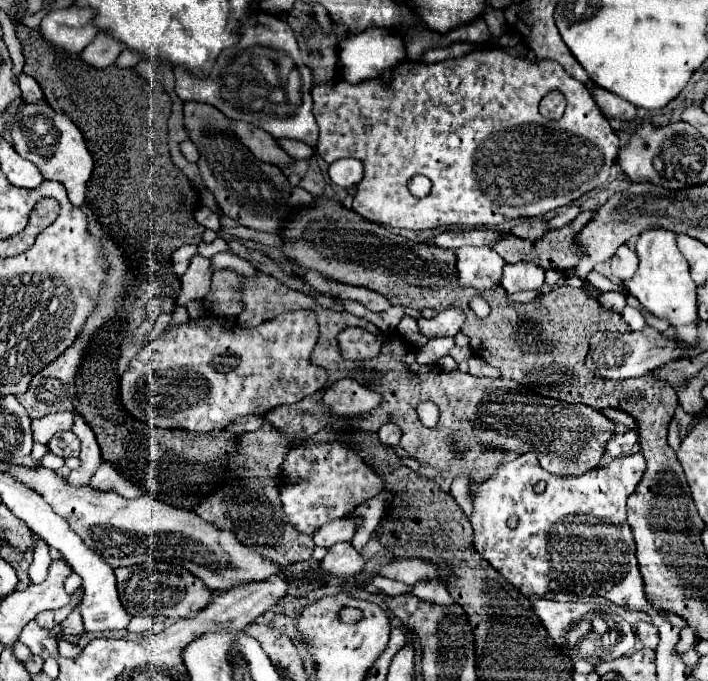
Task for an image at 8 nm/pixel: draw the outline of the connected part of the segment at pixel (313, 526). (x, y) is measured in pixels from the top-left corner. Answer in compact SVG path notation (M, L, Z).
M332 429L316 433L306 445L294 447L282 463L282 469L290 479L282 485L280 491L284 513L298 531L308 535L312 535L328 521L346 517L358 505L376 497L384 489L382 477L372 473L372 469L362 463L362 459L356 457L352 449L332 441L336 433L338 431Z

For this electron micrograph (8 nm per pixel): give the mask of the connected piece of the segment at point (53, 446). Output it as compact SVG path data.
M66 431L66 433L56 433L52 439L50 439L50 443L48 443L48 447L50 447L50 451L54 453L54 455L58 455L58 457L78 457L80 455L80 439L74 435L74 433L70 433L70 431Z

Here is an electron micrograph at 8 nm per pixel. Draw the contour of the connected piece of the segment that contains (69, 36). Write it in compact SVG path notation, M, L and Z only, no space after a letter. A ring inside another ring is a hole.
M78 5L48 13L40 23L40 31L48 43L72 53L84 51L84 47L98 35L94 11Z

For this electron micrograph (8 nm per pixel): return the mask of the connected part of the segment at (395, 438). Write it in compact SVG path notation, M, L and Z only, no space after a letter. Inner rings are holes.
M386 423L386 425L382 425L382 427L378 429L378 439L380 439L382 443L392 445L392 447L396 447L396 445L400 443L400 435L402 435L402 431L400 431L400 427L394 425L394 423Z

